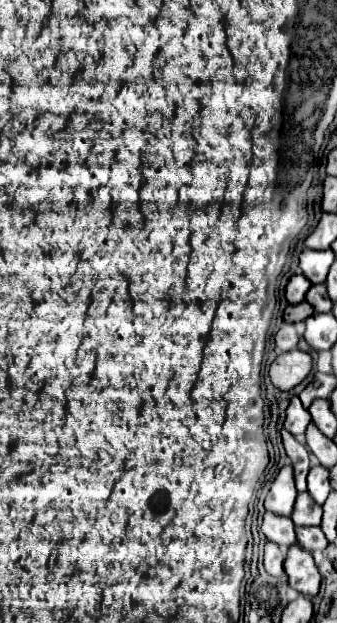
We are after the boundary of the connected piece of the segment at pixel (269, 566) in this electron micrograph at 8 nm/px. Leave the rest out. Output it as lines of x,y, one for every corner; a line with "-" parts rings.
265,543
265,569
269,575
283,575
283,561
285,561
285,553
281,547
277,547
275,543

